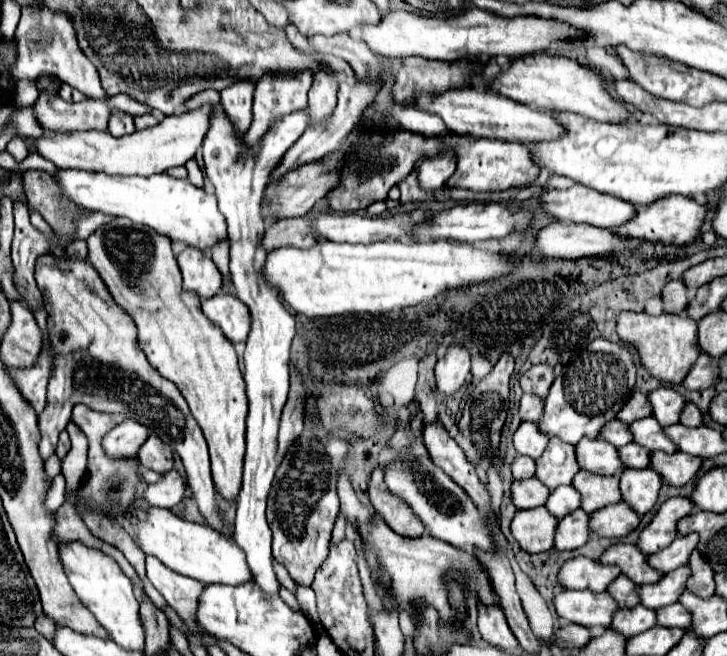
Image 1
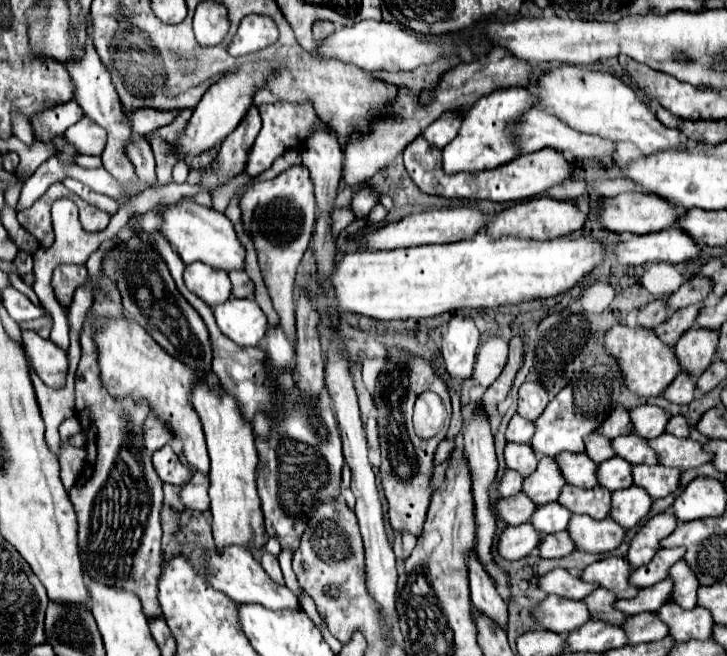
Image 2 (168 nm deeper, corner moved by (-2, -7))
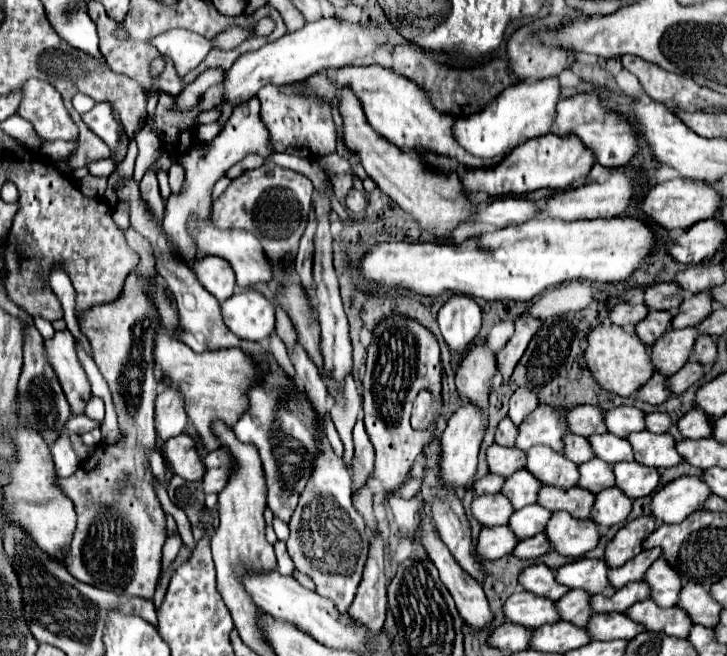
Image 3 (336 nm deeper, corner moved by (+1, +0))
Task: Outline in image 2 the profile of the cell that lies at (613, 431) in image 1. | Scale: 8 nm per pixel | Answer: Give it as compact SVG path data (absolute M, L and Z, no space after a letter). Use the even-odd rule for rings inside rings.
M591 433L585 437L585 453L589 455L589 459L595 459L597 465L615 457L611 441L599 433Z

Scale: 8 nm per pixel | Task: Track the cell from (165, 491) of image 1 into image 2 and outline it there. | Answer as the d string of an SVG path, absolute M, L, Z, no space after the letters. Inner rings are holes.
M199 471L193 473L191 481L181 489L181 501L187 509L207 511L209 509L209 475L201 475Z

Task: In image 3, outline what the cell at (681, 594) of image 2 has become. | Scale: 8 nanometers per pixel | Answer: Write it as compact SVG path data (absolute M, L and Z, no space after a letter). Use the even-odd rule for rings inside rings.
M660 556L648 568L644 580L652 588L652 596L650 598L656 600L658 604L662 604L662 608L670 608L670 606L678 604L682 582L680 582L680 576L674 572L674 568L668 564L668 560L664 556Z

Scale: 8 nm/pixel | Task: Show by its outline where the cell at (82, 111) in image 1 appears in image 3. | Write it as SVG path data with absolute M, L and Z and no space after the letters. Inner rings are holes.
M108 102L96 104L90 112L82 114L82 120L98 138L102 138L110 146L110 150L114 150L114 144L118 144L120 124Z

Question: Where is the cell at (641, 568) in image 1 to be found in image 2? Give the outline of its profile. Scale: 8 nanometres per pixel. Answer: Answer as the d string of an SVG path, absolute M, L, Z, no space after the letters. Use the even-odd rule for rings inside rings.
M607 557L607 559L595 561L593 565L587 565L581 571L581 579L613 591L617 599L633 599L633 595L637 595L637 589L629 585L627 581L629 573L631 573L631 567L625 559Z

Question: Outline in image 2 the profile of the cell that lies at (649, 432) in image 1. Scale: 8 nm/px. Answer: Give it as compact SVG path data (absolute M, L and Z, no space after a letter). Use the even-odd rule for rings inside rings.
M629 433L629 435L621 435L617 439L613 439L613 449L615 455L629 461L631 465L655 465L657 463L657 455L655 451L647 445L647 439Z

